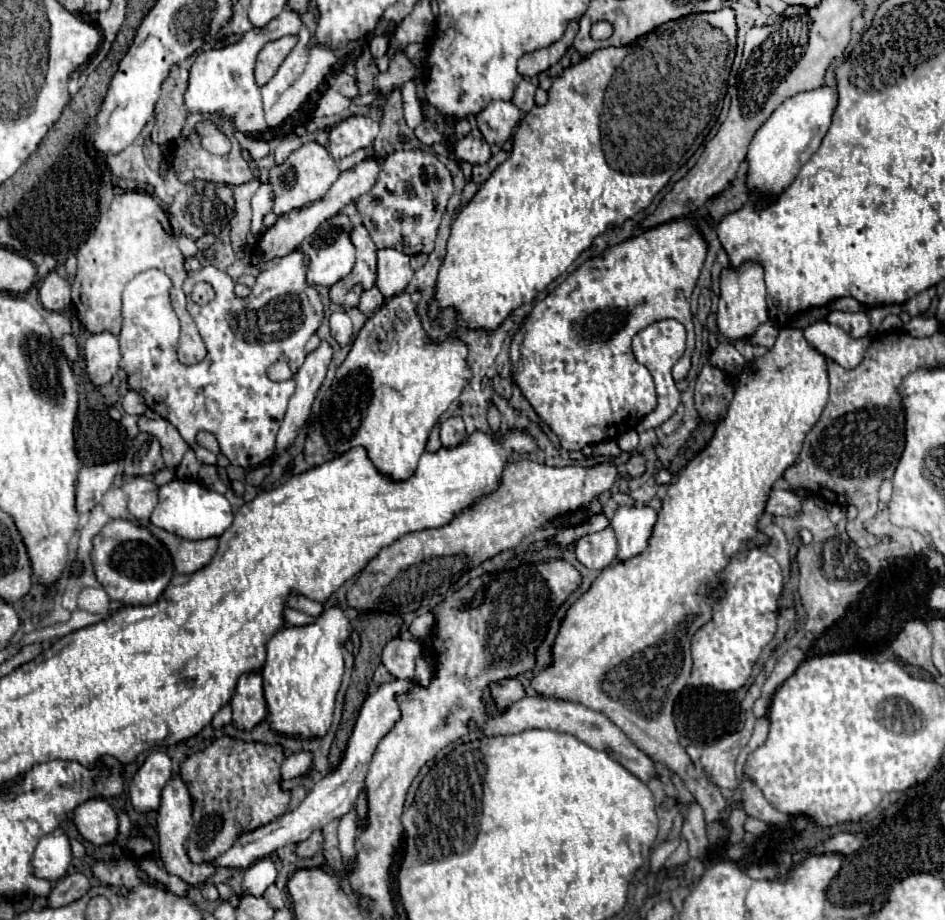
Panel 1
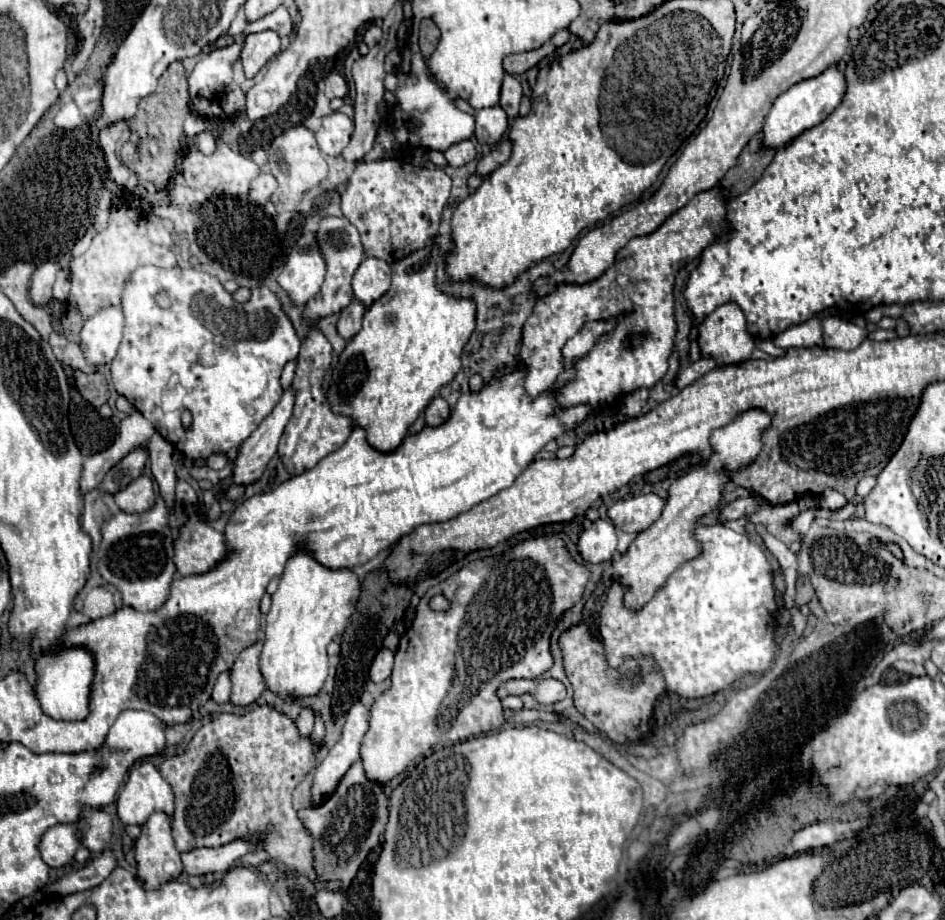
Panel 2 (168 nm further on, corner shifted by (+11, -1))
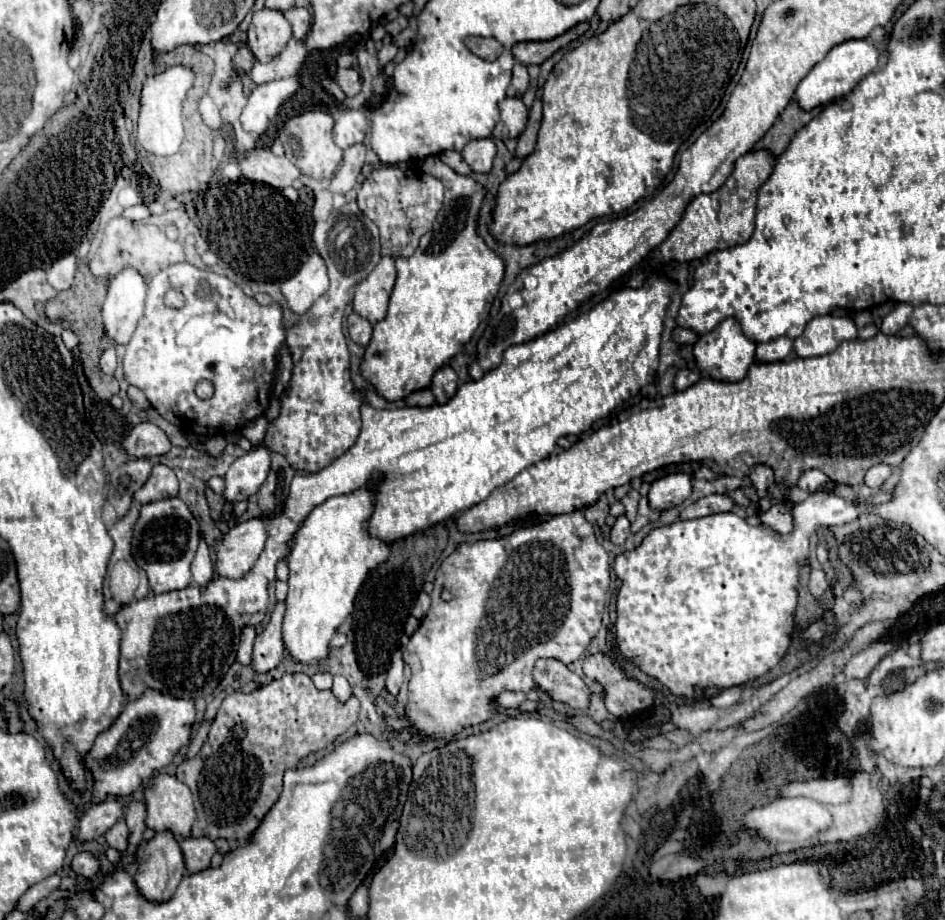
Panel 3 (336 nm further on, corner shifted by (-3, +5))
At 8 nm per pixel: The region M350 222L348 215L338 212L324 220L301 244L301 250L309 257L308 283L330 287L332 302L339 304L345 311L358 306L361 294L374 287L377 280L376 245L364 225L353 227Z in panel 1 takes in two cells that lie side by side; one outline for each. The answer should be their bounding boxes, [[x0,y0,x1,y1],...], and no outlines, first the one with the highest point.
[[301,212,356,287],[329,224,377,311]]

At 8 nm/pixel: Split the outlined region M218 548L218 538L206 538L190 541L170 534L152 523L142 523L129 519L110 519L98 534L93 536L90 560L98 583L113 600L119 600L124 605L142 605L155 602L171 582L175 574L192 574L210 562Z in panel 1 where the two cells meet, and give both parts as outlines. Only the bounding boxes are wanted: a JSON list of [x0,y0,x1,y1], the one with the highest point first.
[[90,518,175,605],[133,520,218,574]]

